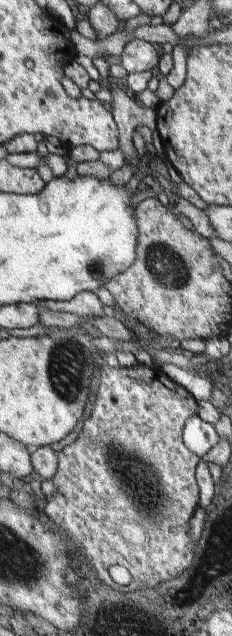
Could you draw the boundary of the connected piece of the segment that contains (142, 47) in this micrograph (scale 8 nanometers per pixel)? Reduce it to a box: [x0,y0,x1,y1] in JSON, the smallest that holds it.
[118,38,161,74]

